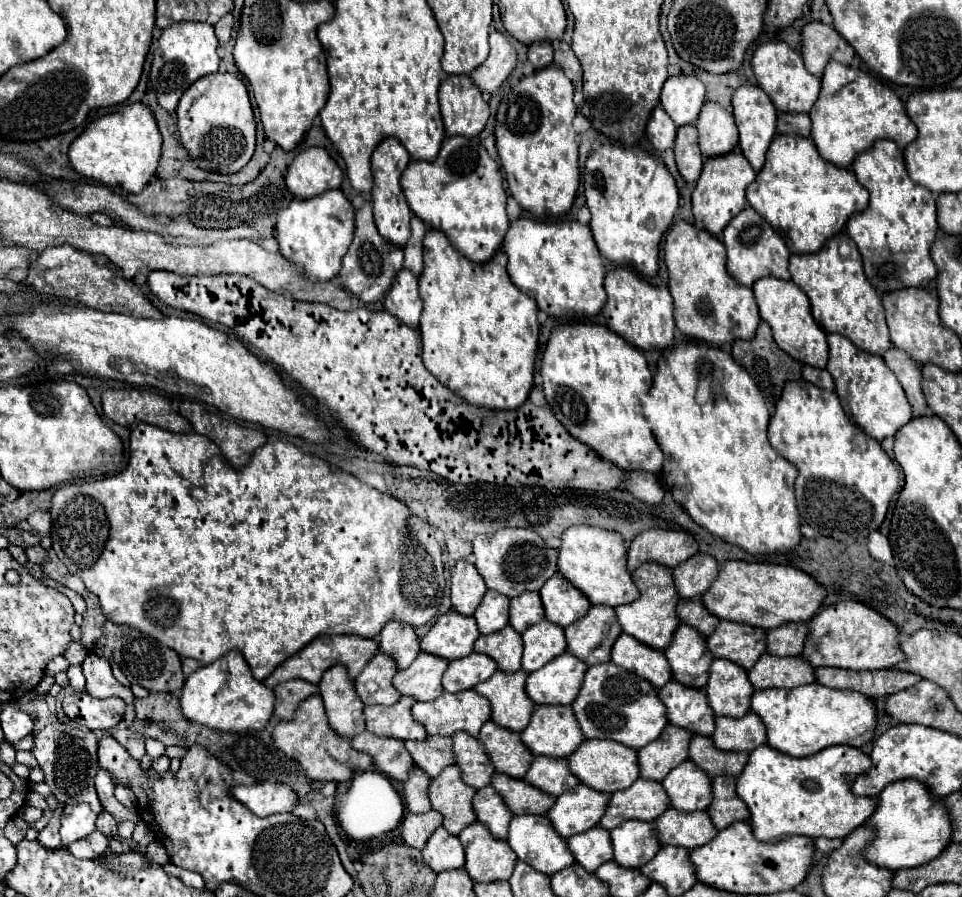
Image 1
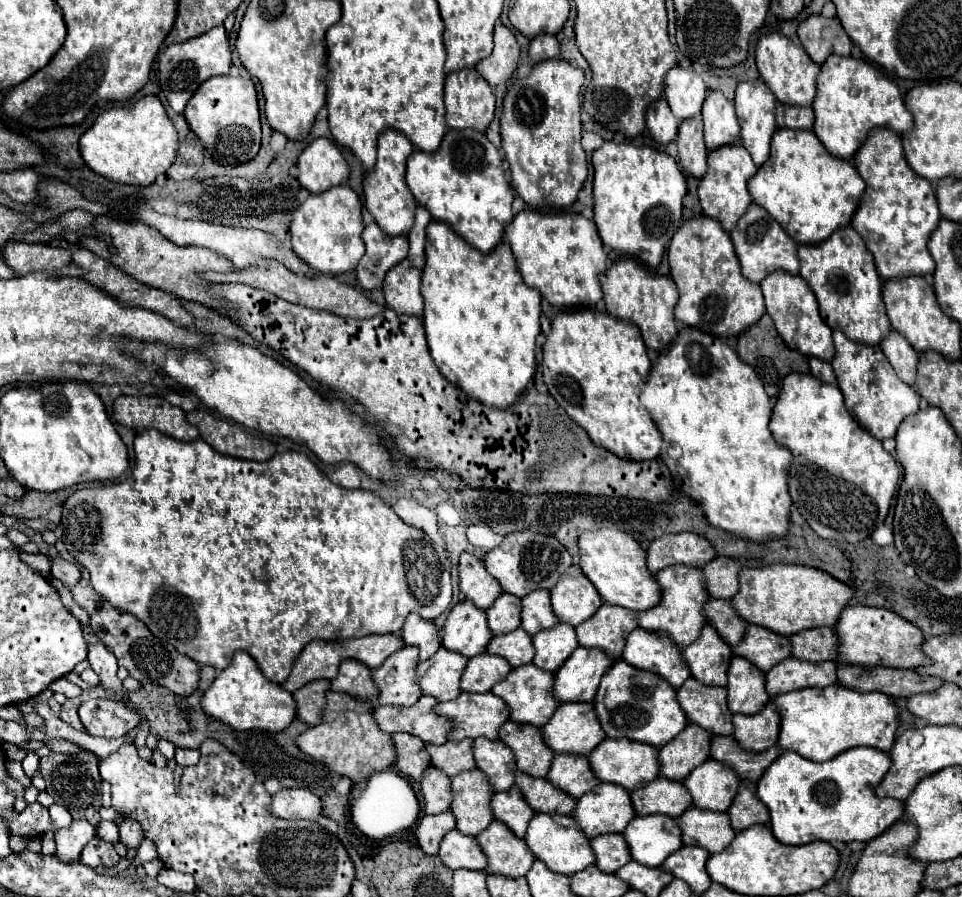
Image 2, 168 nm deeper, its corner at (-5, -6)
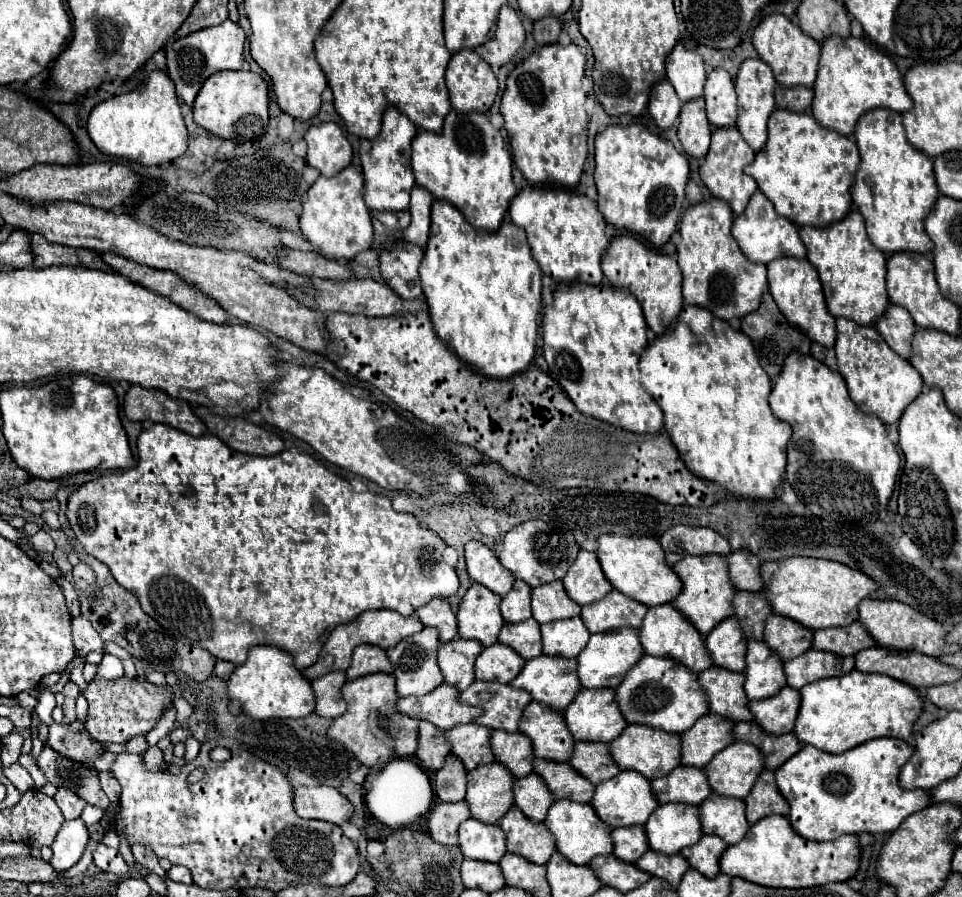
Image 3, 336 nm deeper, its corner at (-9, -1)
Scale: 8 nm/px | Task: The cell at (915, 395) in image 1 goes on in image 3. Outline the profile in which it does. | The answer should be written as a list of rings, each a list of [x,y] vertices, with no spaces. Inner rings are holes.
[[[887,306],[887,314],[883,314],[875,328],[891,350],[895,350],[905,360],[911,358],[911,340],[917,328],[915,322],[911,322],[907,310],[903,310],[901,306]]]

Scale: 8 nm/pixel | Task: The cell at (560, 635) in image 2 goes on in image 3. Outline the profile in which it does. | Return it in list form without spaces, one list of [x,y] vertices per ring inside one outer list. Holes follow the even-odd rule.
[[[579,616],[567,620],[555,620],[541,626],[543,636],[543,654],[575,658],[589,640],[589,630]]]

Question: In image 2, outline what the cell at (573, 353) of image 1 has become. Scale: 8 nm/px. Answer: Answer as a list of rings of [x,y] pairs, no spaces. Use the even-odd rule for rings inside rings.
[[[599,309],[561,311],[551,319],[551,331],[545,335],[541,365],[543,379],[551,397],[589,433],[597,445],[603,445],[607,451],[623,459],[645,461],[659,457],[661,433],[647,409],[639,403],[639,387],[649,375],[651,361],[647,357],[647,347],[639,335],[639,329],[633,323],[615,319],[613,315],[601,313]]]

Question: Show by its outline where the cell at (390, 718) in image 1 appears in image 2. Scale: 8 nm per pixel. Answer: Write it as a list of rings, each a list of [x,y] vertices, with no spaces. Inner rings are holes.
[[[425,695],[411,707],[375,707],[375,719],[379,723],[379,729],[385,733],[405,731],[421,737],[425,743],[441,745],[447,741],[453,723],[447,717],[437,715],[433,711],[435,705],[437,699]]]

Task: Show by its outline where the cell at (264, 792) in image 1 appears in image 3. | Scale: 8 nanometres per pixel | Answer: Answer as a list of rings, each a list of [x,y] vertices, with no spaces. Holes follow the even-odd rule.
[[[331,786],[295,788],[293,808],[301,818],[343,824],[353,816],[353,806]]]

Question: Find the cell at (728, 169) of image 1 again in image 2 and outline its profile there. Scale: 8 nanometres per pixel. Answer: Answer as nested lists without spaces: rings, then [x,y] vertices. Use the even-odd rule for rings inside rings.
[[[741,145],[719,147],[719,151],[711,151],[707,157],[707,163],[709,163],[709,169],[705,177],[699,181],[699,201],[701,201],[703,213],[707,217],[719,219],[723,229],[731,231],[753,201],[747,191],[747,181],[751,179],[751,175],[755,175],[757,167],[751,161],[751,155]]]

